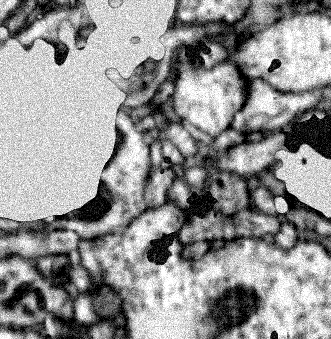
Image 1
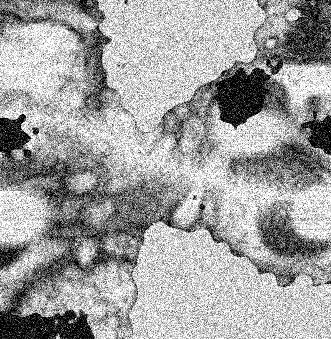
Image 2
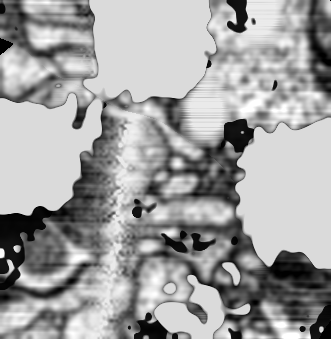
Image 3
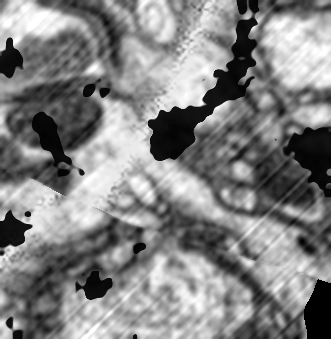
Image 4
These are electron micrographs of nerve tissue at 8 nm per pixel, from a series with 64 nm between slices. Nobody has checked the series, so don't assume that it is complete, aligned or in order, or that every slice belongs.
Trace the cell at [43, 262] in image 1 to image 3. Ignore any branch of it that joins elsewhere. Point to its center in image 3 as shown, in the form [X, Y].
[37, 1]

